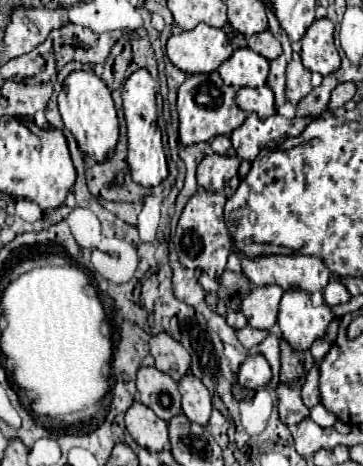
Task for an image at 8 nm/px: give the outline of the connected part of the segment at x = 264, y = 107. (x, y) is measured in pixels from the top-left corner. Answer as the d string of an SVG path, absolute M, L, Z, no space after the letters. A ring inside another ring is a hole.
M266 85L260 89L242 87L236 95L236 105L246 113L256 113L260 119L266 119L276 113L274 93Z

